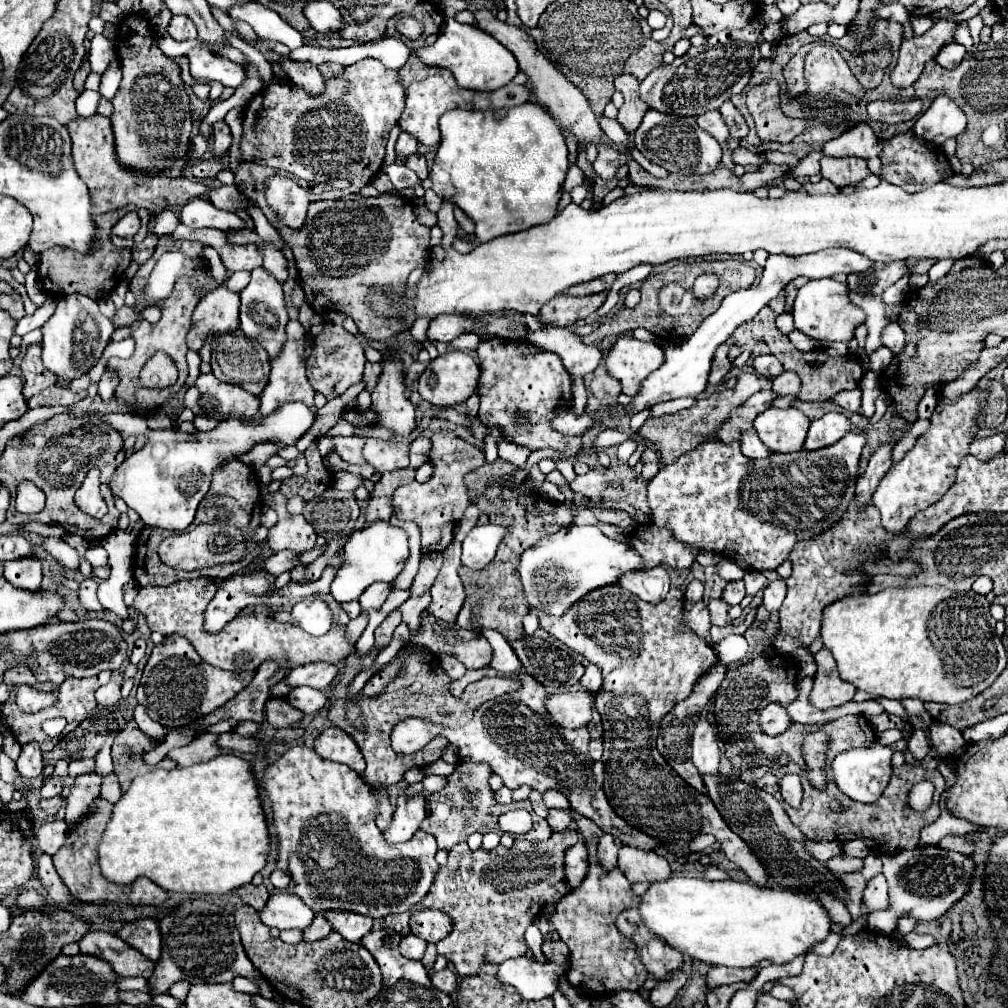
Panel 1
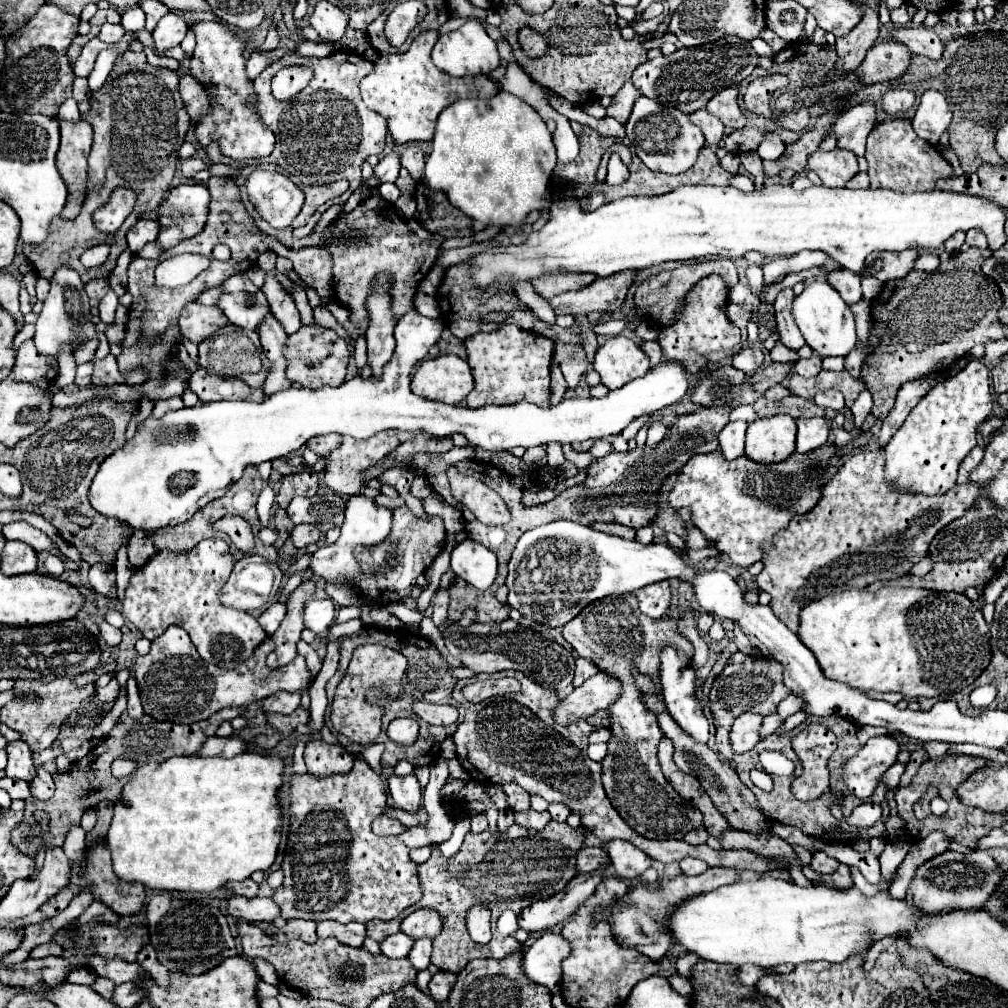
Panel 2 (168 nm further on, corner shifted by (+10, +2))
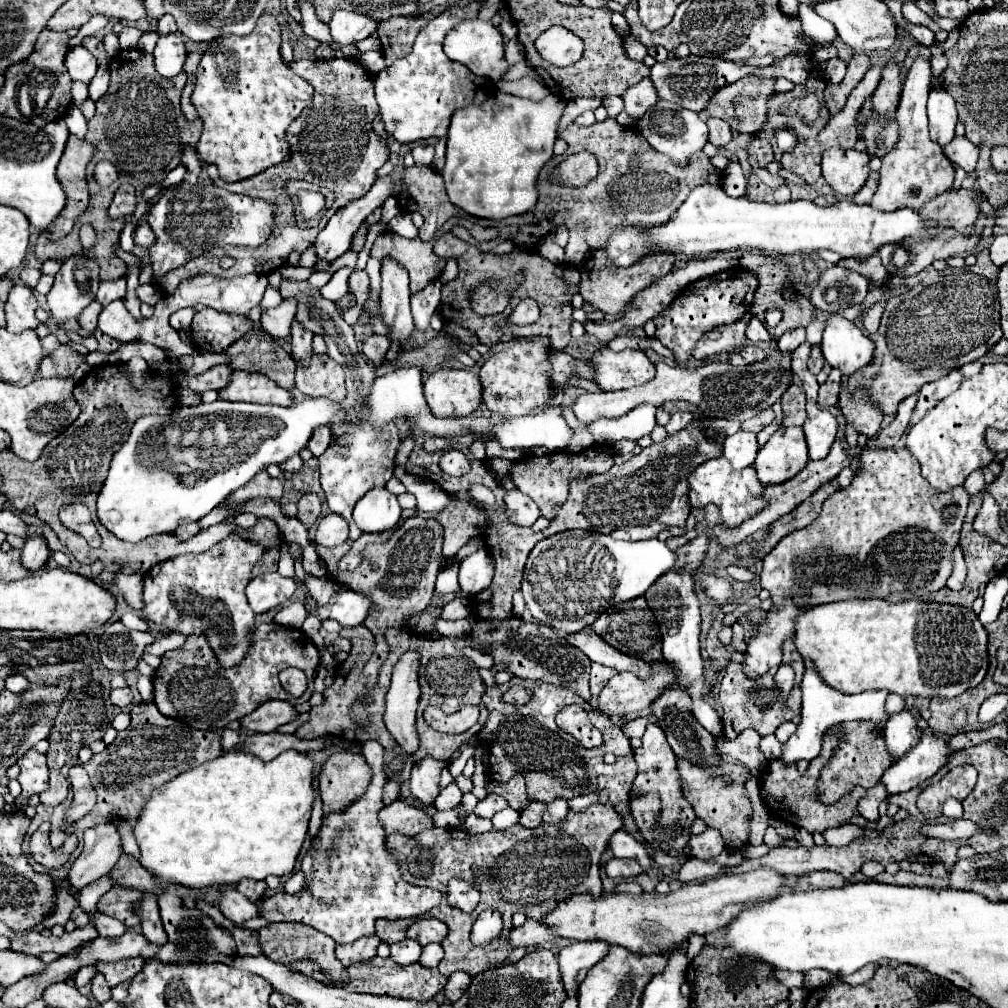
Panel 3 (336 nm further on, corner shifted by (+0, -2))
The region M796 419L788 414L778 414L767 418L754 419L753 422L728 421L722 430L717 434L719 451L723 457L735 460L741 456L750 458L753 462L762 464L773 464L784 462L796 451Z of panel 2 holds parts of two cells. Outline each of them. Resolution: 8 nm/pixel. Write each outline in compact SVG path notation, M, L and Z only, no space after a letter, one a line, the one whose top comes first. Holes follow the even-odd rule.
M788 414L754 419L748 423L746 458L762 464L784 462L796 451L796 419Z
M728 421L728 424L717 434L719 451L728 461L740 458L745 454L747 429L748 423L745 421Z

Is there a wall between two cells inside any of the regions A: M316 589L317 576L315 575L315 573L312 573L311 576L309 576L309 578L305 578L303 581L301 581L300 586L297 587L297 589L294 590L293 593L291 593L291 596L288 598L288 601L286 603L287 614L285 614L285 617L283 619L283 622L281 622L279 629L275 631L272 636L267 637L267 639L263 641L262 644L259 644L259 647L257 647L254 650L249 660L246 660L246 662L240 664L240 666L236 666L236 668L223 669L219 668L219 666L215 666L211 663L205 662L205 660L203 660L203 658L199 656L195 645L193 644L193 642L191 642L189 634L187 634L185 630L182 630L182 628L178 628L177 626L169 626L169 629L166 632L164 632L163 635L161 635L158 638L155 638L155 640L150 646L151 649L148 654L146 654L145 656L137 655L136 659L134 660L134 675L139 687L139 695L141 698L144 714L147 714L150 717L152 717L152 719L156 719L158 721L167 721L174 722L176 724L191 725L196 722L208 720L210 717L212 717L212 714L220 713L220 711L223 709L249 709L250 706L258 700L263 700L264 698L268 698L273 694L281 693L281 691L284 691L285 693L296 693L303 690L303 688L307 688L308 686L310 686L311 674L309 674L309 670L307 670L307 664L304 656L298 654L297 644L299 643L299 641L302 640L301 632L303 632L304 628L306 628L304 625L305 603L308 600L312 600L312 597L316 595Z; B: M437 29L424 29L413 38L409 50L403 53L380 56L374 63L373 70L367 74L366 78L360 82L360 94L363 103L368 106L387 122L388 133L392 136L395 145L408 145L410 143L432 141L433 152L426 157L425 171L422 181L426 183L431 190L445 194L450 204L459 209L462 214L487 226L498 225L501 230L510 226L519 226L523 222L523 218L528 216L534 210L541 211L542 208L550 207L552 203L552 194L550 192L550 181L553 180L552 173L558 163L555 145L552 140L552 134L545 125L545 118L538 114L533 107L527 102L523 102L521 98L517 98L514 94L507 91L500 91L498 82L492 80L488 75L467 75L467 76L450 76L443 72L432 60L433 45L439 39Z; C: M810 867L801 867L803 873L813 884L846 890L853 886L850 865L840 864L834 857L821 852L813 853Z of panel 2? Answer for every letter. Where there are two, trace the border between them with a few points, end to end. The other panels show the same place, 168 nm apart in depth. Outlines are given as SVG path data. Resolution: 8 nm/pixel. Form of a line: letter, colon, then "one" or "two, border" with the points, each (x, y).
A: two, border (270, 637), (275, 647), (265, 658), (265, 662), (272, 669), (284, 666), (297, 652)
B: two, border (500, 92), (487, 98), (462, 98), (449, 104), (437, 116), (432, 140)
C: two, border (839, 863), (836, 869), (830, 873), (817, 873), (809, 867)

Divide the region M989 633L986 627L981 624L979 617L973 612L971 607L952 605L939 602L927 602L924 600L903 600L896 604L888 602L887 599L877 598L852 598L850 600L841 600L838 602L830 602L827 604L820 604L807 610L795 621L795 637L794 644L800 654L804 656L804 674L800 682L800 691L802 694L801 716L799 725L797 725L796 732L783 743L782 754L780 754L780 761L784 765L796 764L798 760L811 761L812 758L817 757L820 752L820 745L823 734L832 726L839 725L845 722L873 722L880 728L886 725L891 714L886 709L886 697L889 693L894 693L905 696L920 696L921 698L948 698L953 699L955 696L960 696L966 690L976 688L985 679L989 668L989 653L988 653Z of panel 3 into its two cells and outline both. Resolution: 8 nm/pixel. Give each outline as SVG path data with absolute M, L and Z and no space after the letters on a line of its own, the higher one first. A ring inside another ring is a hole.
M852 598L820 604L798 616L794 644L804 658L814 662L823 682L845 694L887 690L903 697L953 699L985 679L990 662L988 640L986 627L971 607L916 599L894 604L887 599Z
M804 658L804 674L800 682L802 694L801 716L796 732L783 743L780 761L784 765L796 764L798 760L811 761L820 752L823 734L832 726L845 722L873 722L880 728L886 725L891 714L886 709L887 690L864 691L855 694L845 694L823 682L819 671L812 660Z

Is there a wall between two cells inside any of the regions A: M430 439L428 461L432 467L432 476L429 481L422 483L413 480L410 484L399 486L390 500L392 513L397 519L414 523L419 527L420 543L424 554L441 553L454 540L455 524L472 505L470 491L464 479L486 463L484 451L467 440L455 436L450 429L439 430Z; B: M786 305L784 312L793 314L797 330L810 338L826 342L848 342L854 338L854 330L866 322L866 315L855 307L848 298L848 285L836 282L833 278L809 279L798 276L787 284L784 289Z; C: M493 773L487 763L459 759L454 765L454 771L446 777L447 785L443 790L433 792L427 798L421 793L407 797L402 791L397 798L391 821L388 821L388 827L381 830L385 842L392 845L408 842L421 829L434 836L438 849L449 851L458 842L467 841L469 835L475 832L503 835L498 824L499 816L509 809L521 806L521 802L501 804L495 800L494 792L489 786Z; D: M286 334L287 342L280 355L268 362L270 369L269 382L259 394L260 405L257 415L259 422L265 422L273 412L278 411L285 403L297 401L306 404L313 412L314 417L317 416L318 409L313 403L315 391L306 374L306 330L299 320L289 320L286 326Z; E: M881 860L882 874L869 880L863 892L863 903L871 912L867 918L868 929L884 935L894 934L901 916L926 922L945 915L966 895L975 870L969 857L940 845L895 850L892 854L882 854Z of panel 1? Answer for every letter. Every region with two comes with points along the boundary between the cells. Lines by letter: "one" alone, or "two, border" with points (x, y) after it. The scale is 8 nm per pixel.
A: one
B: two, border (809, 281), (796, 292), (792, 301), (792, 312)
C: two, border (427, 798), (425, 817), (419, 826), (420, 828)
D: one
E: two, border (882, 873), (887, 884), (887, 906), (871, 913)

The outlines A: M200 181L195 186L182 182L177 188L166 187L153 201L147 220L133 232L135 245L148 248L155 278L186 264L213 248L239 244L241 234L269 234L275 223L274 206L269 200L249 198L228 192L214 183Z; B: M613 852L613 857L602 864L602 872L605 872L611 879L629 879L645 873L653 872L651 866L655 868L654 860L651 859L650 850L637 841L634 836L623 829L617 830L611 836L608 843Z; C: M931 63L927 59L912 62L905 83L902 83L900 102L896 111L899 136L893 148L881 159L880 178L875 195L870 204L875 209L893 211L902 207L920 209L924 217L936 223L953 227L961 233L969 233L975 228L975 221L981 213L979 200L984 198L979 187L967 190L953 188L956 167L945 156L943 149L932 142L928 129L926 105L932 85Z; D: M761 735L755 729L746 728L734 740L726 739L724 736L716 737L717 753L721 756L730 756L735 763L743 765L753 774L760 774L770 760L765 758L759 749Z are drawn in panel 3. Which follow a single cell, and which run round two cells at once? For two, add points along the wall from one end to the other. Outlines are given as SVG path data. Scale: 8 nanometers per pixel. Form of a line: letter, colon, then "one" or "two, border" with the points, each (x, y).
A: two, border (147, 220), (147, 224), (155, 236), (155, 241), (148, 248)
B: two, border (614, 857), (632, 858), (642, 871)
C: two, border (951, 188), (943, 190), (932, 197), (920, 209)
D: one

